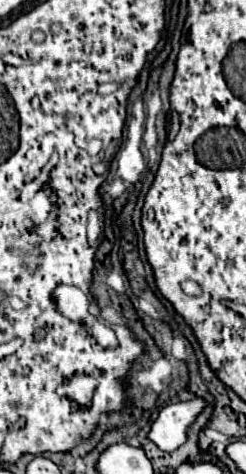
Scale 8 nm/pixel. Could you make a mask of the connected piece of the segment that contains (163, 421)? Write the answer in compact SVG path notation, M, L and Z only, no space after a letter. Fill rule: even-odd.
M193 398L189 402L169 404L159 412L159 418L151 426L149 438L165 452L171 452L187 442L187 434L197 416L207 408L205 398Z

